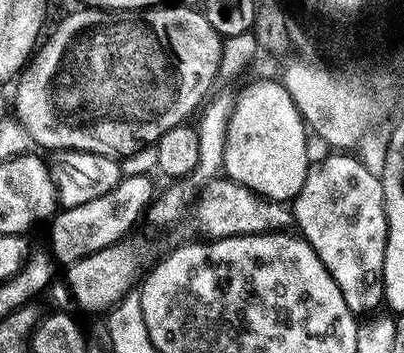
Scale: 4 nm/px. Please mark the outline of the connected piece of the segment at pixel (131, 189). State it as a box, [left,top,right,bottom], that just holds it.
[51,177,157,268]

